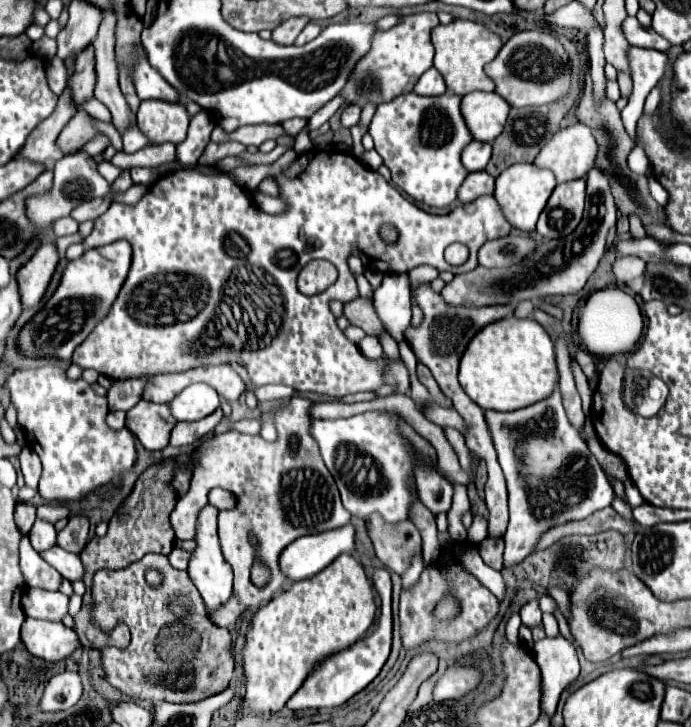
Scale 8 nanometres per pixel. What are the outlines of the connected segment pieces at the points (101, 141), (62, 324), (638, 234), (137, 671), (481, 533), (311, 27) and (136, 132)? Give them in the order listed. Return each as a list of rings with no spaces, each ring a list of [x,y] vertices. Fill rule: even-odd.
[[[100,135],[100,137],[94,137],[92,141],[88,141],[80,151],[86,151],[86,153],[90,153],[94,157],[94,155],[100,155],[108,145],[110,145],[108,137],[106,135]]]
[[[114,241],[104,247],[88,249],[80,259],[68,261],[62,281],[52,299],[26,323],[18,337],[18,345],[28,357],[58,357],[70,359],[74,349],[84,341],[90,331],[110,313],[120,287],[124,285],[132,265],[132,245],[128,241]],[[62,337],[64,341],[58,341]]]
[[[636,214],[629,215],[630,232],[635,239],[646,237],[644,226]]]
[[[148,553],[140,561],[132,563],[126,569],[120,571],[98,571],[94,575],[94,623],[100,625],[100,629],[110,631],[118,621],[124,621],[130,627],[132,641],[126,649],[106,647],[102,649],[102,663],[106,671],[106,679],[112,687],[120,689],[122,693],[134,697],[134,699],[148,699],[148,701],[168,701],[168,703],[188,703],[188,701],[200,701],[210,695],[216,695],[224,691],[232,679],[234,671],[234,657],[232,657],[232,635],[228,629],[222,629],[214,625],[208,617],[208,609],[194,587],[188,571],[178,571],[170,565],[166,555]],[[146,569],[160,569],[164,575],[164,583],[160,589],[150,589],[144,581]]]
[[[474,517],[474,523],[470,527],[470,539],[472,539],[472,543],[478,545],[482,539],[486,539],[488,537],[486,531],[488,531],[486,529],[486,521],[482,517]]]
[[[310,21],[310,23],[304,27],[304,31],[298,35],[298,39],[296,39],[296,45],[306,45],[308,41],[316,39],[316,37],[320,35],[320,31],[322,31],[322,27],[320,27],[318,23]]]
[[[132,125],[128,131],[124,131],[124,133],[122,133],[122,141],[124,141],[124,153],[136,153],[136,151],[140,151],[140,149],[144,149],[144,147],[154,145],[154,143],[138,129],[138,125]]]

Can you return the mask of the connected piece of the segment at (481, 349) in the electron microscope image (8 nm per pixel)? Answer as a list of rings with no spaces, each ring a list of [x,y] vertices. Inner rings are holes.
[[[506,317],[484,327],[464,351],[460,361],[460,385],[482,409],[516,411],[548,399],[558,385],[554,343],[548,331],[534,319]]]

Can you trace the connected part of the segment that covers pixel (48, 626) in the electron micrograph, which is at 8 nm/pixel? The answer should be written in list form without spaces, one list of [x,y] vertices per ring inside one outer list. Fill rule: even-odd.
[[[26,619],[22,625],[22,643],[26,649],[44,661],[62,661],[80,649],[78,635],[62,623]]]

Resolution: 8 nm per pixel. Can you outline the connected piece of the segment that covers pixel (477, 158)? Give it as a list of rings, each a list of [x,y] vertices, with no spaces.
[[[472,141],[462,153],[462,161],[468,171],[486,169],[490,157],[492,157],[492,143],[482,143],[482,141]]]

